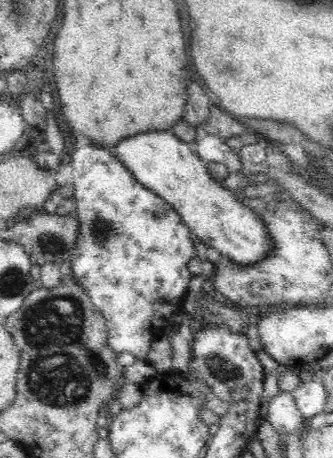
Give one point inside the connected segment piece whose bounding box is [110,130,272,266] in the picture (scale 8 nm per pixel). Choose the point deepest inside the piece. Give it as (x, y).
(159, 160)

